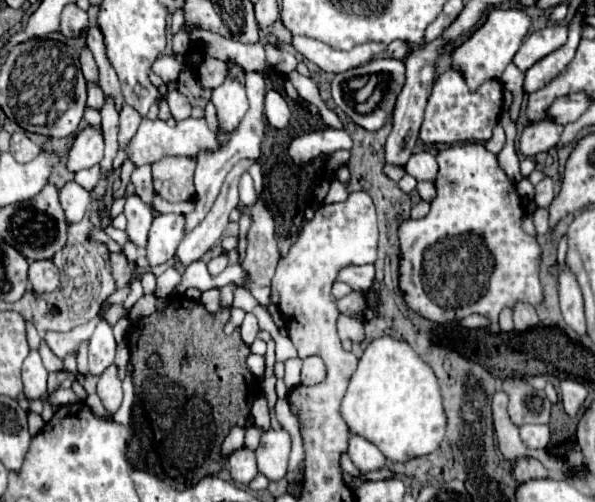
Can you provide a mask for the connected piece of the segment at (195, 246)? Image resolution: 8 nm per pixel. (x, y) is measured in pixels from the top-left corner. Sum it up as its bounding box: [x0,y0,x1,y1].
[177,160,255,266]

